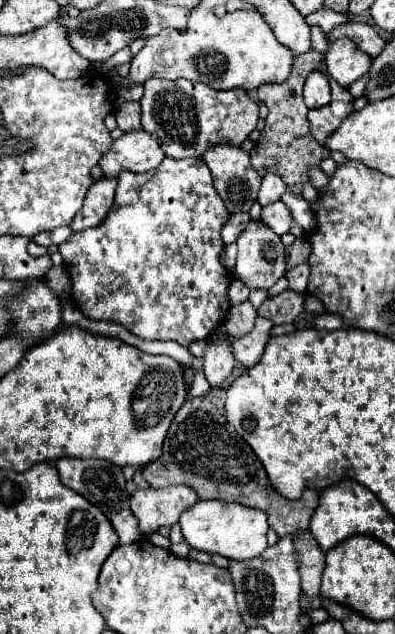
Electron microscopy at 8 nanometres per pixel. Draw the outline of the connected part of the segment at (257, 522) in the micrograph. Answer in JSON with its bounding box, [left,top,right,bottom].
[181,500,269,560]

